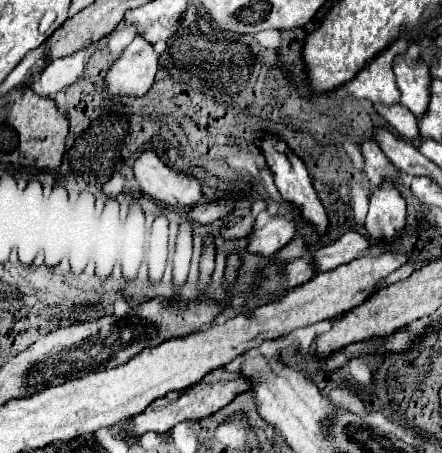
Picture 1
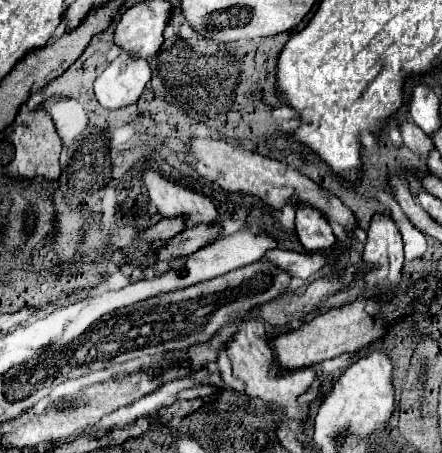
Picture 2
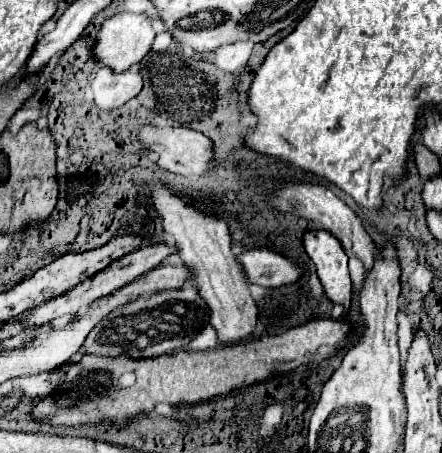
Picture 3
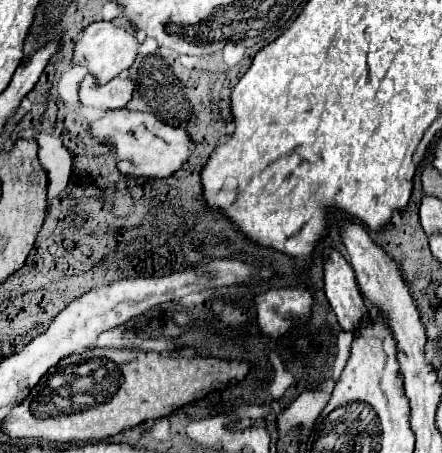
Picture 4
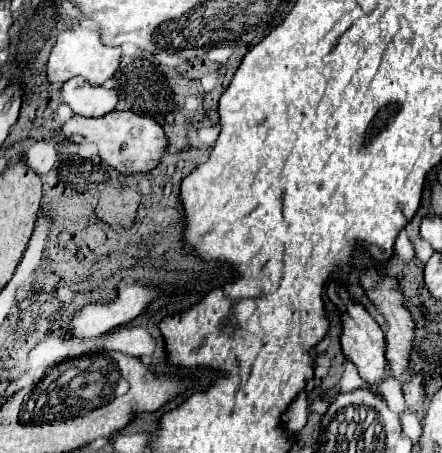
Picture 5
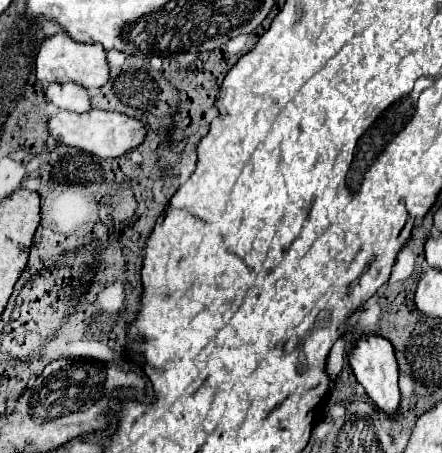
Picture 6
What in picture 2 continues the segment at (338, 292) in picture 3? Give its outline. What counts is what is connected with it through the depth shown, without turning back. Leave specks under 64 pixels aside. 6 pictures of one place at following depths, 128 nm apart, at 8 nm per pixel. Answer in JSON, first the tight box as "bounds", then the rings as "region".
{"bounds":[296,208,336,252],"region":[[[312,208],[296,210],[296,232],[308,252],[332,252],[336,244],[328,220]]]}

